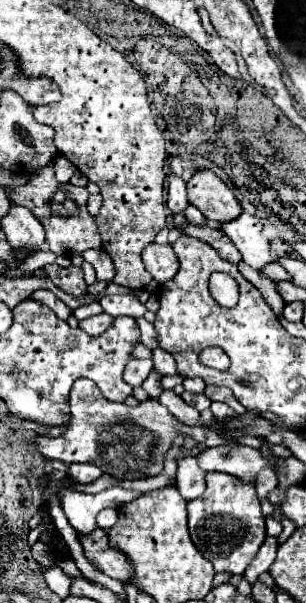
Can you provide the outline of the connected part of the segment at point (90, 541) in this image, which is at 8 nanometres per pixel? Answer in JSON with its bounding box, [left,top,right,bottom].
[79,526,133,582]

